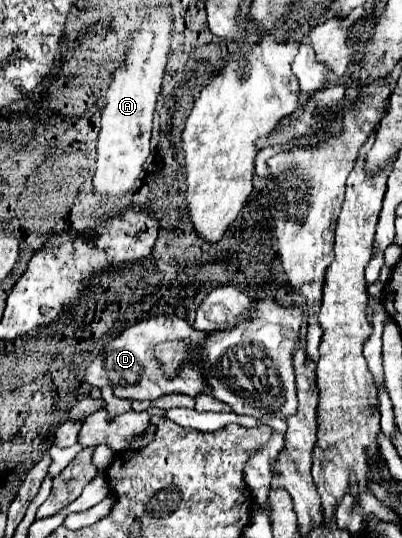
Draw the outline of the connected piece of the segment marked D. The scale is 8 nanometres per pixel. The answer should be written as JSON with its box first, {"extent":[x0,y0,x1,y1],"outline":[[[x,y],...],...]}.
{"extent":[85,315,207,399],"outline":[[[159,315],[139,321],[123,329],[115,339],[111,339],[103,347],[103,351],[85,369],[85,381],[97,389],[111,385],[113,393],[125,399],[157,399],[167,393],[185,393],[189,397],[197,397],[207,389],[201,369],[197,369],[195,365],[185,365],[185,369],[181,369],[181,373],[175,379],[167,379],[161,373],[157,359],[153,357],[153,349],[161,341],[187,341],[189,345],[199,345],[203,339],[205,333],[193,329],[185,319],[177,315]]]}

